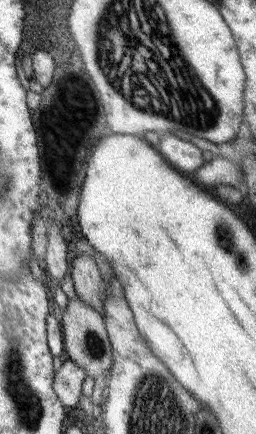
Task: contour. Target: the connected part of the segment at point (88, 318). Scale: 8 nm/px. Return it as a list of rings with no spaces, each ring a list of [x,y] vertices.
[[[79,297],[68,299],[68,304],[61,316],[61,326],[65,350],[69,354],[69,359],[75,364],[85,369],[87,376],[92,376],[94,380],[106,370],[110,372],[112,362],[112,346],[106,331],[104,315],[97,313],[93,307],[81,301]]]

